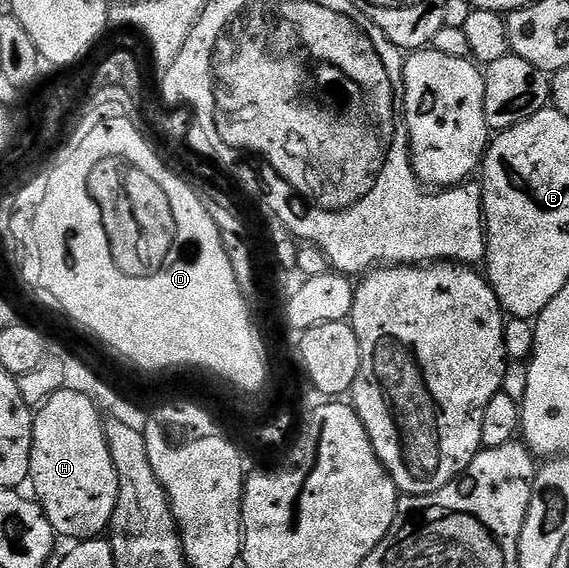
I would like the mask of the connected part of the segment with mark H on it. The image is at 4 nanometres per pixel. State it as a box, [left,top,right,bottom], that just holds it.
[31,387,117,541]

